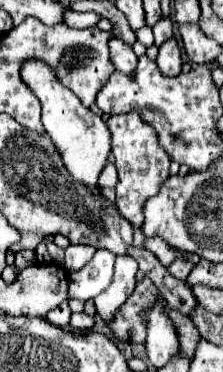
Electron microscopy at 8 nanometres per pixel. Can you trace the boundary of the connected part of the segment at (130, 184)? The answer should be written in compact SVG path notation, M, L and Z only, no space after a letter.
M136 111L126 115L112 115L106 121L110 133L112 133L112 151L116 157L116 169L118 169L118 185L116 185L116 207L124 219L128 219L134 227L140 227L144 221L142 205L148 197L154 197L164 183L164 179L170 175L170 157L164 153L164 149L158 143L156 131L152 125L144 123Z

